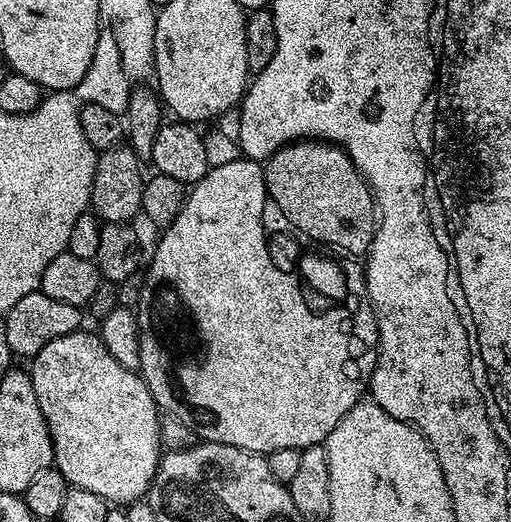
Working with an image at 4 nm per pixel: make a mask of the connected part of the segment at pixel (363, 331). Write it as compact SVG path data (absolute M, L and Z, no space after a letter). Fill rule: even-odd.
M237 158L234 162L226 162L226 166L209 168L198 183L191 185L190 191L185 195L182 210L178 210L178 218L174 218L174 222L167 224L161 231L164 233L152 252L152 261L149 264L147 261L140 286L140 301L134 305L134 311L136 322L140 325L139 371L144 381L150 385L157 405L165 413L182 418L182 422L192 425L201 441L238 446L247 452L267 454L274 450L303 450L315 444L323 445L330 430L334 430L334 426L338 426L344 415L369 391L380 335L376 329L376 316L371 310L364 310L361 316L352 316L348 306L341 306L329 316L312 316L310 311L301 308L294 281L289 276L274 274L274 269L266 266L260 256L258 242L260 231L266 226L263 181L264 169L261 161Z

